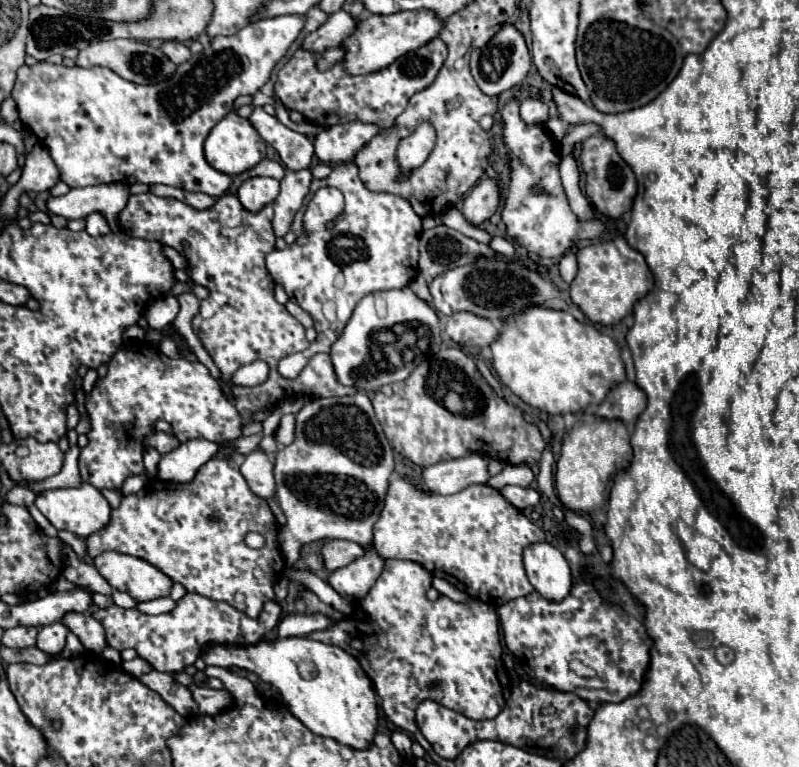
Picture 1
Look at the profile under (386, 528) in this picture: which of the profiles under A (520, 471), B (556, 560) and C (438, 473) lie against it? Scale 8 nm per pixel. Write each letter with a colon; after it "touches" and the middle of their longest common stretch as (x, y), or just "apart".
A: touches (493, 486)
B: touches (523, 562)
C: touches (455, 492)

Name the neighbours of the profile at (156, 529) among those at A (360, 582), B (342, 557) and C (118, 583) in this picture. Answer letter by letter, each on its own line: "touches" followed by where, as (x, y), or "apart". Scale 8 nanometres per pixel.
A: touches (279, 547)
B: apart
C: touches (138, 558)

